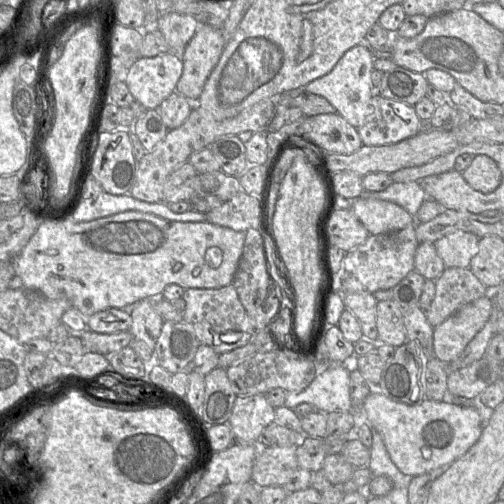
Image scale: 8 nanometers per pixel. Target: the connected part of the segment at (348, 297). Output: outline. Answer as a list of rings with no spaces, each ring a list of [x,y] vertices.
[[[359,291],[353,293],[341,293],[346,309],[358,319],[363,337],[369,341],[378,341],[376,325],[377,300],[373,293]]]

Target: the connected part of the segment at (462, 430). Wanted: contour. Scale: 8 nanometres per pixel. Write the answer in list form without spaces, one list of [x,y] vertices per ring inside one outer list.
[[[370,393],[363,402],[362,410],[370,426],[382,436],[393,463],[403,474],[411,477],[428,473],[441,466],[449,466],[464,455],[480,438],[488,412],[481,407],[463,407],[426,398],[419,404],[408,405],[393,401],[382,393]]]

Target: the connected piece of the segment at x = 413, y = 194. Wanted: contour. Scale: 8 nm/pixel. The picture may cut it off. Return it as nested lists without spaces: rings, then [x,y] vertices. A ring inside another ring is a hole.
[[[418,181],[393,182],[383,191],[364,192],[360,197],[394,202],[403,207],[415,219],[422,203],[428,198]]]

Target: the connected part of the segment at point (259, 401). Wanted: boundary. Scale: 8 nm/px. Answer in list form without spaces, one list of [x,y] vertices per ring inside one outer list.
[[[265,394],[237,396],[229,419],[234,441],[257,444],[264,428],[275,419],[275,408]]]

